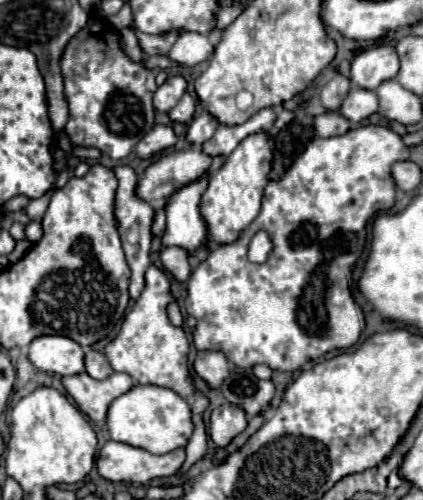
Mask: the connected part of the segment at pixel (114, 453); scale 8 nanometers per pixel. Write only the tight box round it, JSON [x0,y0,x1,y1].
[97,440,185,484]

